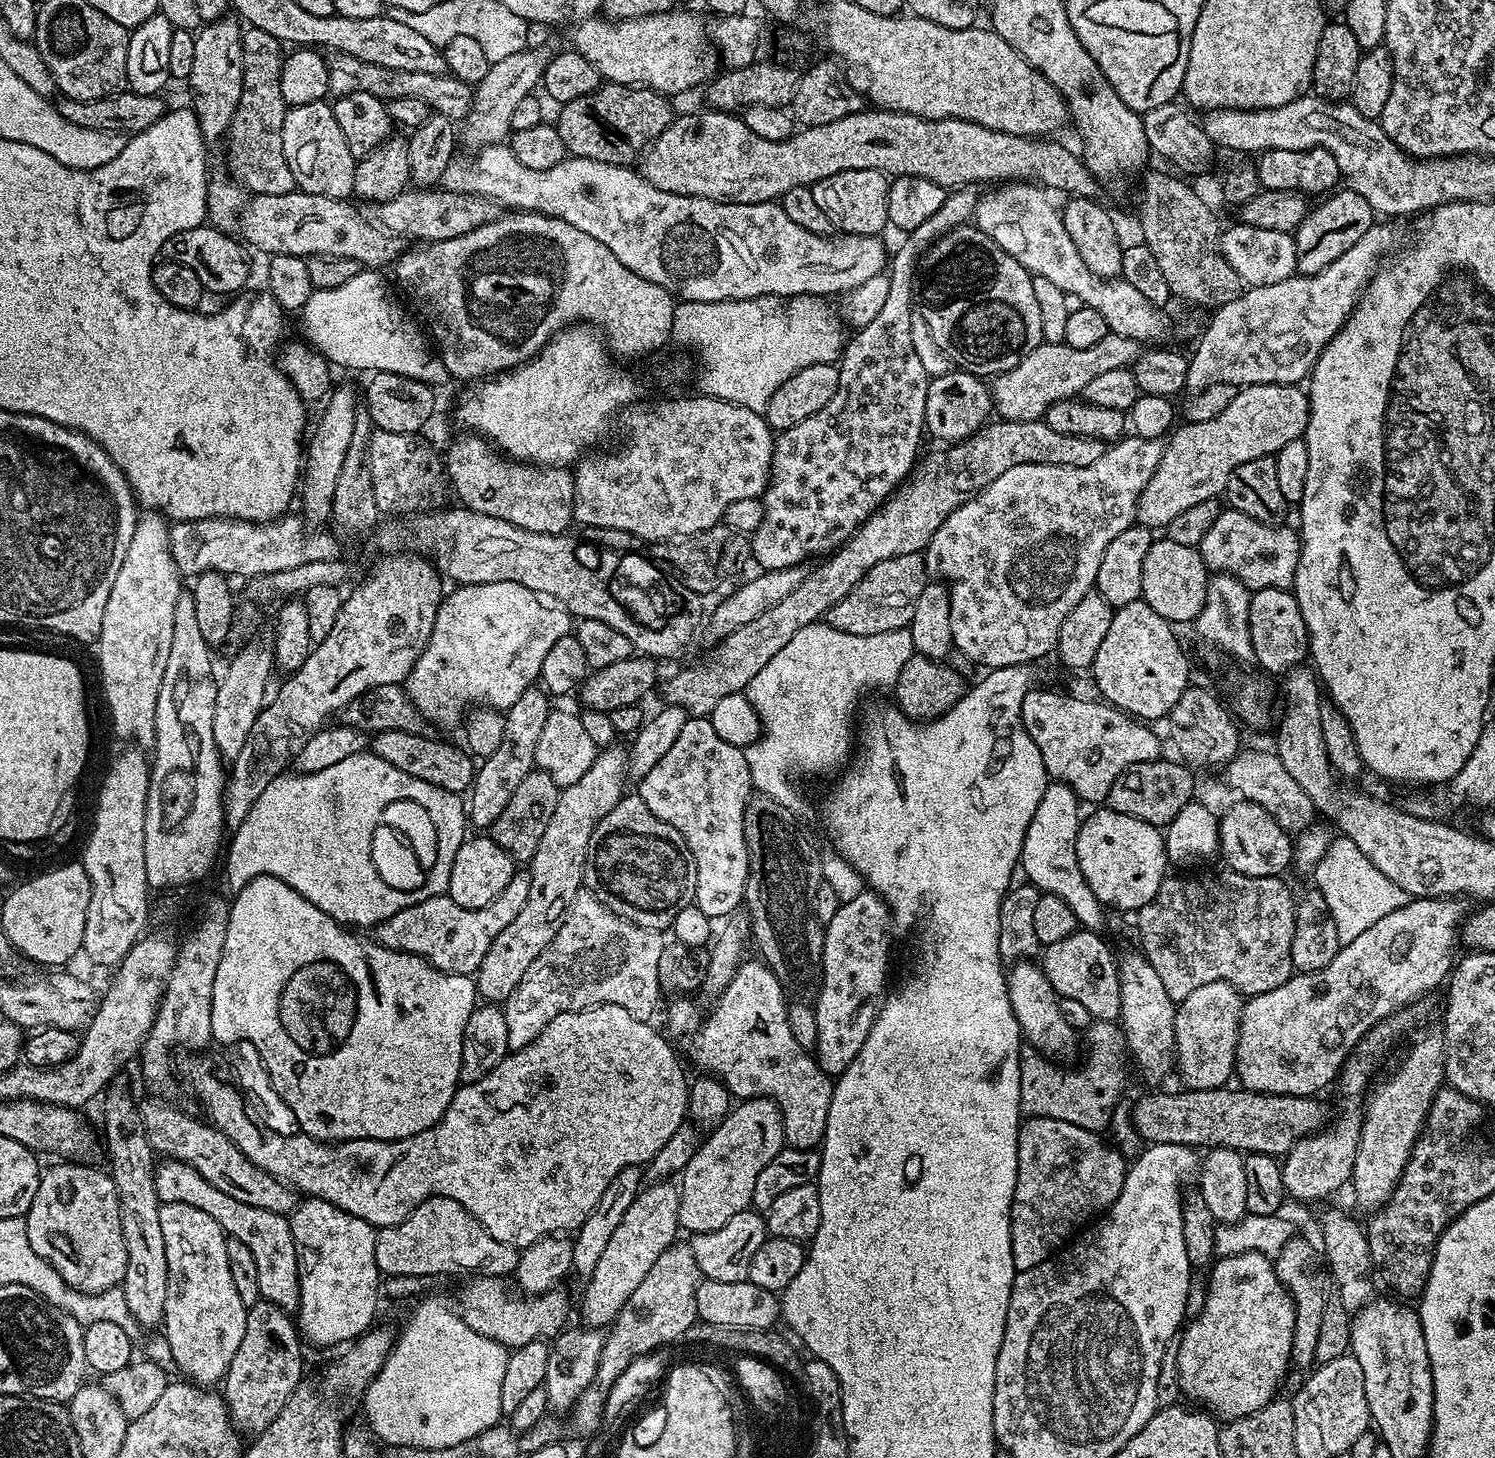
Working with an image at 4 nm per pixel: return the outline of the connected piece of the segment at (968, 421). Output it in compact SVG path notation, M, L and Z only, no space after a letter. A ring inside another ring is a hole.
M949 370L928 381L924 426L929 437L932 435L936 440L948 440L944 442L967 440L989 423L993 412L991 387L973 372Z

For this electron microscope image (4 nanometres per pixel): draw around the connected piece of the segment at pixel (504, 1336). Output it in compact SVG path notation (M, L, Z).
M473 1275L460 1292L458 1311L461 1318L486 1338L498 1342L509 1350L522 1347L535 1340L547 1341L565 1331L568 1320L568 1296L561 1290L543 1292L540 1296L521 1294L511 1279L502 1276Z

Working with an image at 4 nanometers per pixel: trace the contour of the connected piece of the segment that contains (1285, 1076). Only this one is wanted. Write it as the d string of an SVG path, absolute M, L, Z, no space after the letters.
M1446 896L1443 898L1412 898L1408 904L1402 906L1393 913L1386 914L1370 927L1363 931L1361 935L1348 944L1343 945L1335 958L1330 962L1330 966L1326 966L1322 970L1314 970L1313 972L1296 972L1289 980L1282 982L1282 986L1278 986L1278 990L1266 990L1266 994L1258 994L1257 996L1249 996L1244 1000L1244 1008L1240 1011L1240 1029L1238 1030L1238 1046L1236 1047L1236 1066L1234 1069L1235 1079L1238 1081L1241 1089L1249 1092L1269 1092L1272 1096L1311 1096L1315 1097L1316 1092L1320 1092L1328 1083L1335 1081L1339 1077L1341 1068L1355 1053L1357 1044L1371 1030L1375 1024L1382 1022L1387 1016L1393 1012L1400 1011L1401 1008L1411 1005L1412 1000L1416 1000L1419 996L1426 992L1432 991L1440 984L1443 985L1447 981L1453 967L1454 961L1457 959L1456 944L1461 943L1460 930L1469 915L1469 901L1464 898L1455 896Z

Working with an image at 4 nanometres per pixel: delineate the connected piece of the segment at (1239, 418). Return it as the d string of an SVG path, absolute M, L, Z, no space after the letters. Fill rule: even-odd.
M1249 384L1234 394L1234 402L1210 422L1181 423L1167 437L1156 472L1136 503L1136 520L1153 530L1163 529L1182 510L1217 499L1227 489L1230 474L1242 462L1275 456L1286 442L1301 439L1308 429L1308 393L1294 384Z

